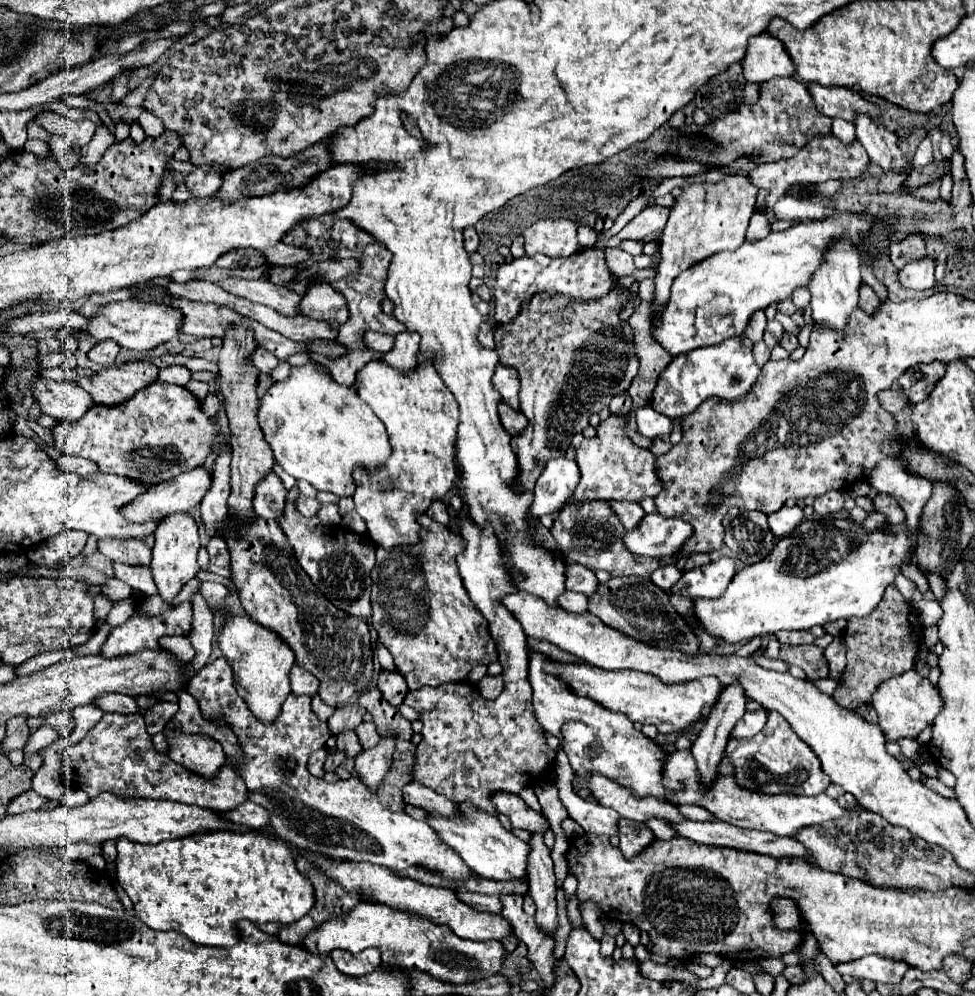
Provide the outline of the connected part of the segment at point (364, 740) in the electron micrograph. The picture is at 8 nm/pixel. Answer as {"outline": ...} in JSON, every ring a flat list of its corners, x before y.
{"outline":[[360,723,354,731,356,731,358,741,362,743,362,747,364,747,364,749,374,747,374,745,380,741,380,735,378,735,378,731,376,731,376,725,374,725,374,723]]}

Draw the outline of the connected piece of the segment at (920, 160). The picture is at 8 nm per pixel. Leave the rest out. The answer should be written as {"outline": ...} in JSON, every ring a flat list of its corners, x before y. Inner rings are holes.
{"outline":[[924,137,912,159,912,167,924,167,928,163,932,163,932,145,930,145,930,137]]}

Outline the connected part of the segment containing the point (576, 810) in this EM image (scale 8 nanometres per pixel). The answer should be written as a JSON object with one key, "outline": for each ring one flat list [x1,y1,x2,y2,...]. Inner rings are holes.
{"outline":[[558,751,558,757,556,757,556,787,558,787,560,801,568,811,568,817,574,819,586,833,606,835,606,837,618,835,616,811,610,811,608,807,584,801,582,797,574,795,574,791,570,787,572,777,574,777,574,771,568,763,566,753]]}

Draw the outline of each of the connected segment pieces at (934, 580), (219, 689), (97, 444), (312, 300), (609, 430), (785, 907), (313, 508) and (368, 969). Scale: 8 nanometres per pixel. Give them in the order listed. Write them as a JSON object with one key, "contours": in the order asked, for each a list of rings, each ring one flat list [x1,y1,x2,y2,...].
{"contours":[[[924,573,928,579,930,590,934,593,937,600,942,600,945,595,945,583,941,575,937,573]],[[224,657,204,665,186,685,186,691,200,703,206,721,222,719,236,733,242,747,242,763,234,765,234,759,228,755,226,763,234,767,238,777,246,783,250,801,268,811,268,827,292,847,338,861,368,861,394,871,418,865,446,879,470,877,472,871,438,839,434,829,406,813,394,813,382,807,378,797,360,779,326,783,310,775,306,767,308,757,312,751,326,747,330,729,312,713,308,695,290,693,282,703,278,719,270,725,262,725,236,693,232,669]],[[154,381,118,407,94,405,78,421,58,421,50,431,60,453,90,459,102,473,122,475,144,485,168,481,202,465,218,437,218,427,212,417,202,413,200,401,184,387,162,381]],[[328,283,310,285,298,303,298,313,312,319,336,319,338,323,344,323,348,319,346,299]],[[610,415,598,425,594,439,584,439,576,449,576,463,580,467,580,483,570,497,574,503,594,499,626,499,640,501,644,497,656,497,662,491,662,483,654,473,654,455,648,449,636,447,624,433,622,417]],[[774,899,772,905,774,905,774,921,780,931,802,925,800,911,798,911,798,907,794,907,794,903,790,899]],[[300,495,298,501,296,501,296,507,298,511,304,515,304,517,314,517,320,509,320,503,316,497,306,497,306,495]],[[332,951,330,957,334,959,334,965,338,967,338,971,354,977,372,973,374,969,380,967,380,959,356,959,352,953,346,953,346,951]]]}

